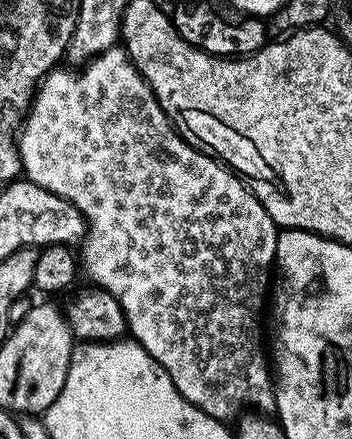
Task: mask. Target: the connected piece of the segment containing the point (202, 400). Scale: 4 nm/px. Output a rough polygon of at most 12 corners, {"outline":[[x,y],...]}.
{"outline":[[124,45],[41,80],[24,177],[191,404],[272,415],[278,226]]}

